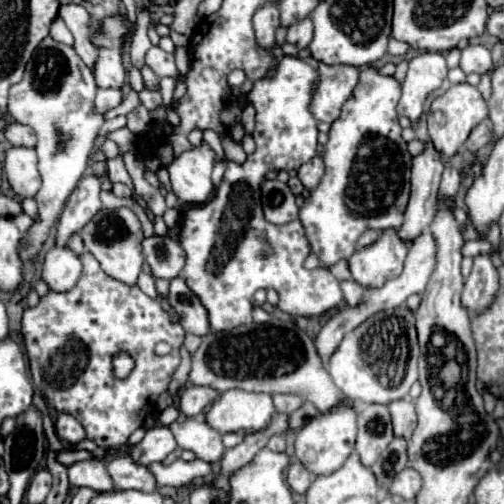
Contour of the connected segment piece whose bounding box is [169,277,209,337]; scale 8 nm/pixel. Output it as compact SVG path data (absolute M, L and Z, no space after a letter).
M181 277L171 279L169 303L179 315L179 321L187 333L199 337L209 333L207 311L203 309L203 305L199 305L199 299L191 293L191 289L187 289L187 283Z

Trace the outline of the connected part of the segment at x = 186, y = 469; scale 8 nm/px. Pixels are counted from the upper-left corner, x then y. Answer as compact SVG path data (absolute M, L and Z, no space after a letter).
M175 459L171 465L161 465L161 463L153 463L151 465L151 473L155 473L157 485L159 487L183 487L189 485L193 479L197 477L207 477L213 475L215 471L213 463L207 463L203 459L193 459L193 461L183 461L183 459Z

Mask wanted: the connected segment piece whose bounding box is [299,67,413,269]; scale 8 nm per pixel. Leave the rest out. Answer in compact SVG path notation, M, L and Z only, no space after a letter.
M363 67L359 71L359 81L351 93L351 97L345 101L345 105L341 107L341 115L331 123L331 129L329 129L329 141L325 143L325 151L323 151L323 161L325 161L325 173L323 173L323 179L321 183L311 191L311 197L305 199L303 207L299 209L299 221L305 229L305 237L309 241L309 247L311 251L319 257L319 261L323 263L325 269L333 267L337 261L341 259L349 259L353 253L355 253L355 243L357 239L361 237L363 231L367 229L377 229L377 231L387 231L387 229L399 229L399 225L403 223L403 209L407 207L407 197L409 197L409 175L411 175L411 155L407 151L407 143L403 141L401 137L401 125L399 125L399 119L397 119L397 101L401 97L401 83L393 77L393 75L381 75L377 71L377 67Z

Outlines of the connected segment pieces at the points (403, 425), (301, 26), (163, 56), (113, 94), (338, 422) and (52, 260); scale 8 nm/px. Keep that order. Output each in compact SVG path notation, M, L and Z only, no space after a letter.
M403 399L403 401L393 401L389 405L391 411L391 423L393 423L393 433L395 437L403 437L403 439L411 439L411 433L415 429L415 407L411 401Z
M309 17L289 25L289 29L287 29L287 43L295 45L297 49L305 49L311 43L311 39L313 39L313 23L311 23Z
M153 45L147 55L145 55L145 63L159 75L159 77L175 77L177 75L177 67L175 67L175 59L173 53L165 53L161 47Z
M99 89L95 97L95 113L105 113L121 103L121 89Z
M341 403L331 413L313 417L303 429L297 431L295 457L303 463L303 467L309 473L313 473L313 475L331 475L351 455L351 451L355 447L355 433L357 433L357 413L355 413L353 407Z
M53 247L47 251L43 261L41 279L51 291L67 293L75 287L81 273L81 259L71 253L69 247Z

